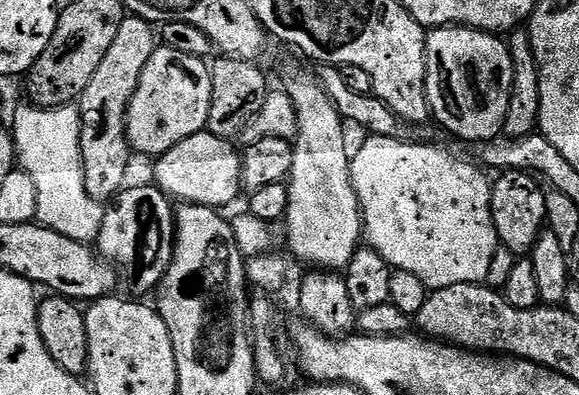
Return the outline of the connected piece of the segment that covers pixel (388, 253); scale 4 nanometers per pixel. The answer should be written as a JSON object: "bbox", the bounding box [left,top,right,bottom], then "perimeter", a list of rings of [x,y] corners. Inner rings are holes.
{"bbox":[350,134,498,291],"perimeter":[[[377,134],[365,139],[357,150],[355,147],[350,161],[352,187],[360,205],[362,234],[371,250],[378,252],[393,270],[418,276],[429,291],[450,288],[450,284],[483,283],[498,245],[492,219],[492,182],[483,174],[485,171],[436,146],[419,146],[416,142]]]}

